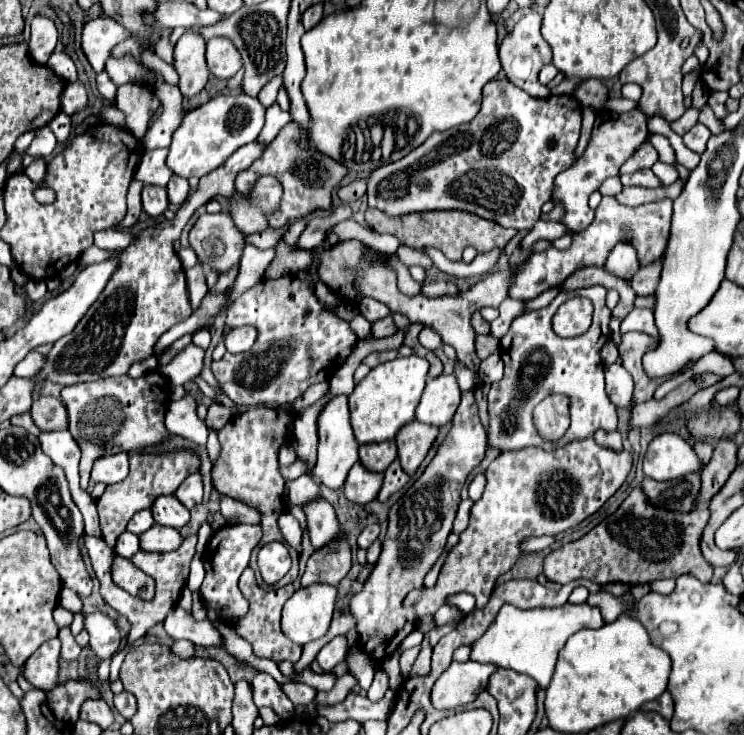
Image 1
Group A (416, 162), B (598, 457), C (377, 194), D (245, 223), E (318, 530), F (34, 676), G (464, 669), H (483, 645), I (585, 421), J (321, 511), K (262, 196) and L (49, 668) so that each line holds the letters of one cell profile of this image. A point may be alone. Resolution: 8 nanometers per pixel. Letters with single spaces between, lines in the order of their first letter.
A C
B
D K
E J
F L
G
H
I

